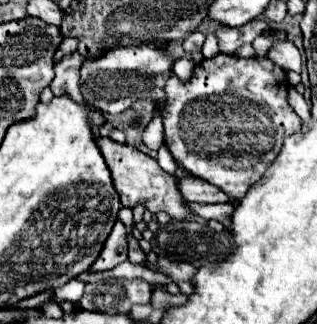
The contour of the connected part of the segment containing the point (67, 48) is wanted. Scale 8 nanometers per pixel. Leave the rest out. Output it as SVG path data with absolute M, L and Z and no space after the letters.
M66 38L66 40L62 40L62 44L60 44L60 48L56 50L56 56L54 56L54 60L56 62L60 62L66 54L72 54L72 52L76 52L76 44L78 44L78 40L76 38Z

